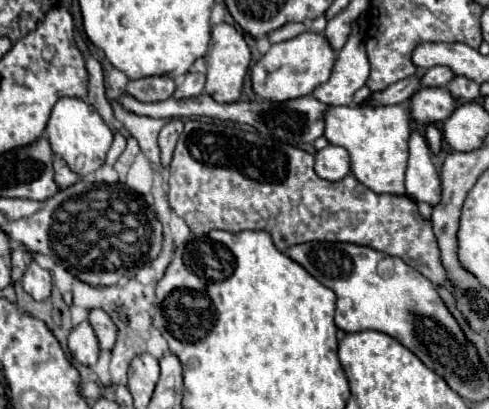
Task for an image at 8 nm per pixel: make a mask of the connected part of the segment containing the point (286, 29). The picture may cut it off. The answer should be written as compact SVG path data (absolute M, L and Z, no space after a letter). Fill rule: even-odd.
M287 23L287 25L283 25L281 29L271 31L271 33L267 35L267 39L269 39L271 43L281 43L281 41L287 41L287 39L297 37L297 35L303 33L303 31L307 31L303 23Z

